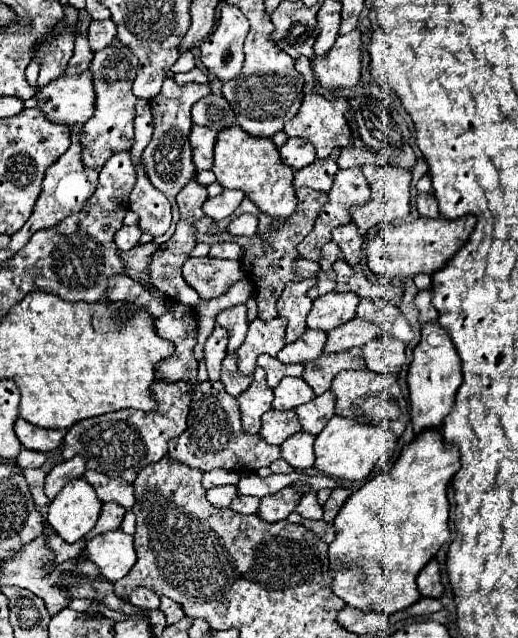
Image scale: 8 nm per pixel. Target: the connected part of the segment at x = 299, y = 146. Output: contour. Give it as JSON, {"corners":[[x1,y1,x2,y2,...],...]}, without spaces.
{"corners":[[290,138,282,148,280,148,280,158,286,166,292,166,294,170,300,170,316,160,314,148,308,144,308,140,300,138]]}

